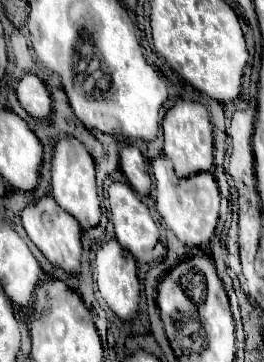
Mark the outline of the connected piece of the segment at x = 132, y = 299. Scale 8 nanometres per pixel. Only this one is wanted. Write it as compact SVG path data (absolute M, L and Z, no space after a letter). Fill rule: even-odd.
M111 239L97 251L95 259L95 281L101 297L109 305L109 309L123 321L131 321L139 311L139 279L137 279L137 263L133 255L117 243L117 239Z

